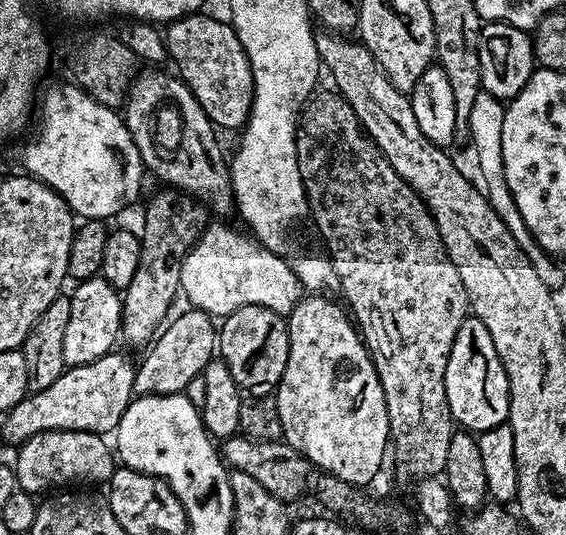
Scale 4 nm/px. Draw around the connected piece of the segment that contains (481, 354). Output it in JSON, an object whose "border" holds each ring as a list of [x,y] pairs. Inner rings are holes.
{"border":[[[473,314],[461,322],[461,330],[457,330],[457,338],[453,338],[453,350],[449,350],[445,370],[445,394],[451,419],[460,429],[478,434],[508,423],[511,399],[507,375],[501,366],[497,346],[493,346],[493,338],[489,338],[489,330],[485,330],[485,322]]]}

